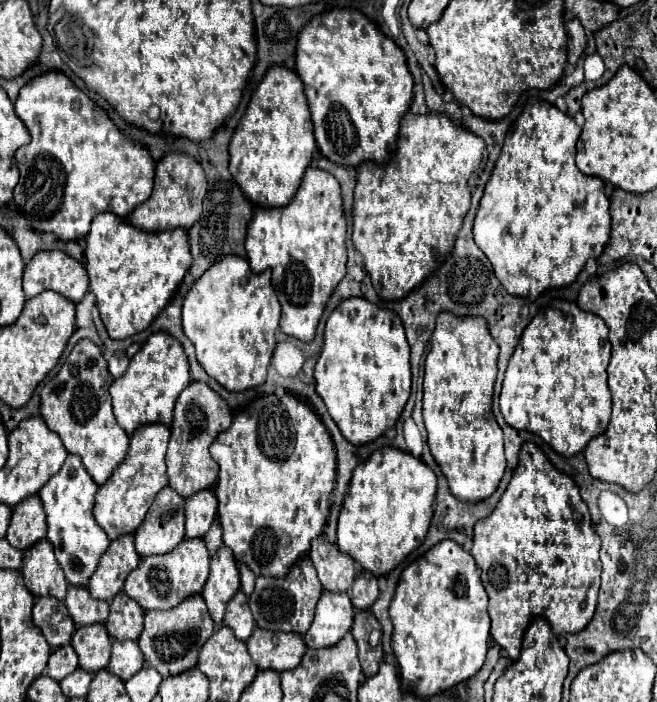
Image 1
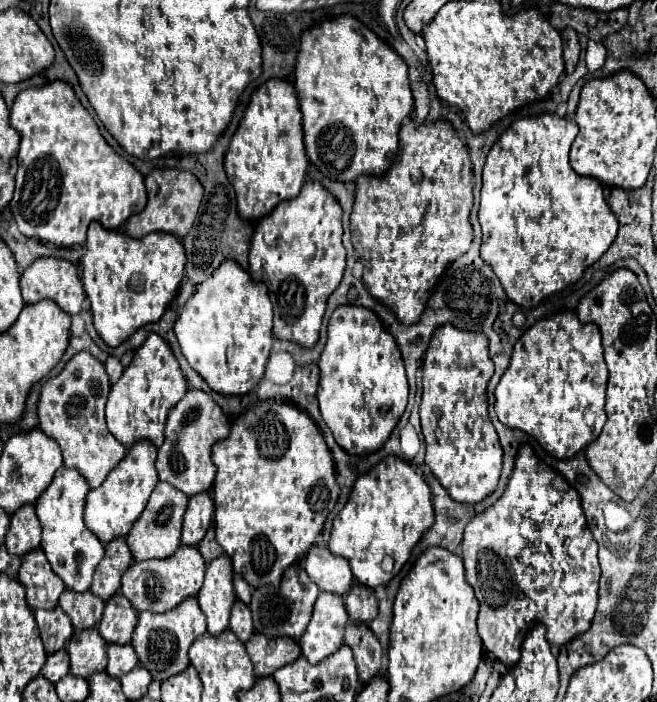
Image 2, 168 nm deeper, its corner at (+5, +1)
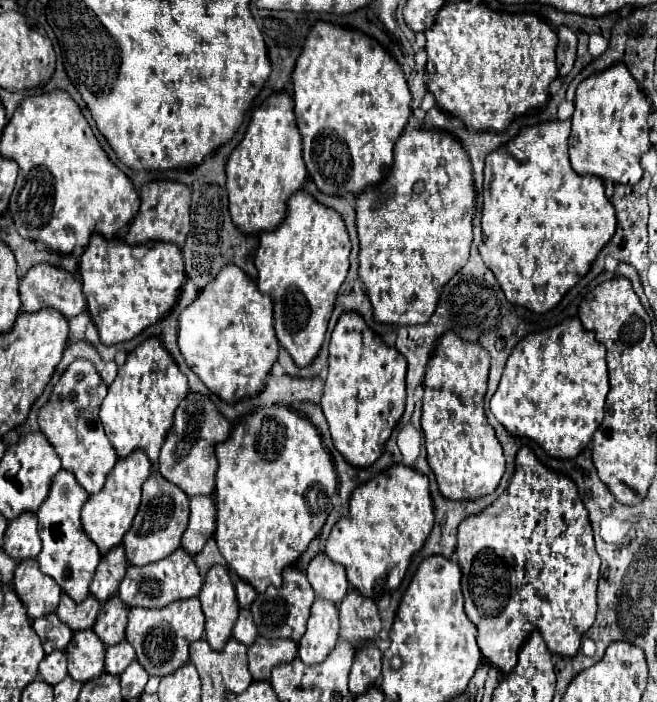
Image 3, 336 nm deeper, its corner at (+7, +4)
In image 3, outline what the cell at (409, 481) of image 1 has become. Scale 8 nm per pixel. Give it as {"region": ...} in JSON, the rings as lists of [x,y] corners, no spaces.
{"region":[[[393,464],[353,492],[349,514],[333,526],[325,554],[345,568],[349,584],[359,590],[361,596],[379,600],[383,594],[399,588],[411,556],[421,550],[431,528],[433,500],[427,476],[405,464]]]}

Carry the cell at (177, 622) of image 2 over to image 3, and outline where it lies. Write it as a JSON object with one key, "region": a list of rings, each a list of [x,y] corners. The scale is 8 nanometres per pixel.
{"region":[[[197,598],[171,602],[165,608],[129,608],[127,642],[135,648],[137,662],[149,676],[167,676],[189,662],[189,644],[203,636],[205,616]]]}

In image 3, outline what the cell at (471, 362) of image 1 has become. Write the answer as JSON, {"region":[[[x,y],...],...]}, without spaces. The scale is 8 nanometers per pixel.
{"region":[[[449,332],[445,334],[441,340],[439,340],[439,346],[435,350],[435,354],[431,356],[429,364],[427,364],[427,374],[425,374],[425,380],[423,380],[423,388],[425,388],[425,396],[423,396],[423,418],[421,418],[421,424],[423,424],[423,432],[425,432],[425,446],[427,446],[427,460],[429,460],[429,466],[431,470],[435,472],[435,478],[437,478],[437,484],[439,484],[439,490],[445,498],[451,498],[451,500],[477,500],[485,494],[493,494],[495,488],[499,486],[501,482],[501,476],[505,472],[505,456],[503,456],[503,450],[501,450],[501,444],[495,436],[495,430],[491,428],[491,424],[487,422],[485,418],[485,412],[483,408],[479,408],[483,404],[483,396],[487,392],[487,376],[489,376],[489,352],[485,352],[485,348],[477,342],[465,342],[461,340],[457,334]]]}

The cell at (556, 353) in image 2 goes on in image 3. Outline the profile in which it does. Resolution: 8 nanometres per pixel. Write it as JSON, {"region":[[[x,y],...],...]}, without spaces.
{"region":[[[569,318],[567,322],[547,332],[525,336],[513,348],[505,364],[499,388],[491,398],[491,412],[507,428],[509,434],[535,440],[549,456],[575,458],[591,442],[595,430],[603,422],[607,394],[609,394],[609,378],[607,378],[605,346],[595,340],[593,332],[581,326],[579,318]]]}

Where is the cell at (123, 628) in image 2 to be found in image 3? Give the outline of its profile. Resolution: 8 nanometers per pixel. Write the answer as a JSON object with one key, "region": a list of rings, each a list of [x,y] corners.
{"region":[[[119,596],[109,598],[97,616],[93,632],[107,644],[119,644],[125,640],[125,626],[127,626],[127,608]]]}

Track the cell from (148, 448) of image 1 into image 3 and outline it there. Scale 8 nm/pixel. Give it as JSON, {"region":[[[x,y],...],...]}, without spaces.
{"region":[[[141,450],[133,452],[131,456],[117,460],[117,464],[111,470],[111,474],[107,476],[101,492],[91,494],[89,500],[85,502],[85,506],[81,510],[81,524],[83,524],[85,534],[97,544],[101,554],[109,552],[111,548],[115,548],[117,544],[123,542],[123,536],[131,528],[137,508],[141,504],[141,486],[143,486],[145,478],[149,478],[149,474],[151,474],[149,458]]]}

